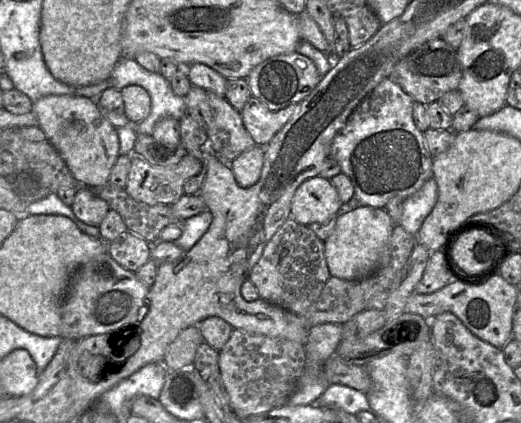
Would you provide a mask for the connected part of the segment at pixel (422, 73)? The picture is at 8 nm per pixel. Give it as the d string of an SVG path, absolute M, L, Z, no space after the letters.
M443 38L426 42L401 59L394 67L389 79L398 84L416 103L425 106L438 101L446 92L458 90L462 69L458 52Z

